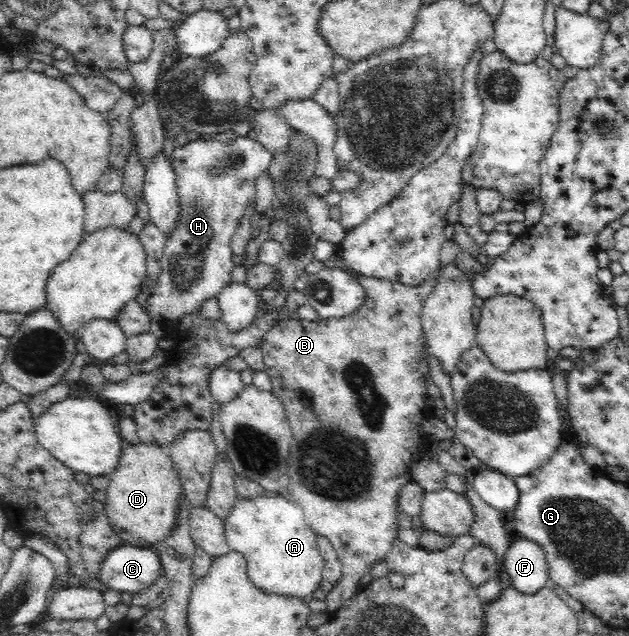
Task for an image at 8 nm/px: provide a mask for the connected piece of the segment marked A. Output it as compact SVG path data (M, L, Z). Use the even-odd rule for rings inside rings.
M280 492L268 495L258 495L252 499L240 496L225 519L225 539L231 550L242 554L247 562L247 577L256 587L263 591L278 595L294 595L304 603L309 603L314 592L320 589L323 561L317 545L318 536L308 526L302 507L283 497Z

